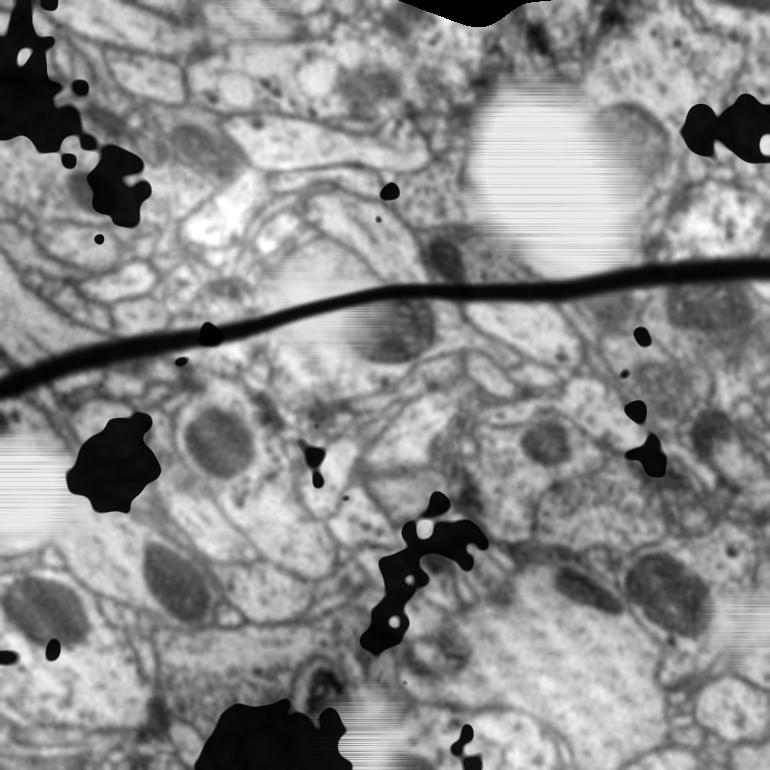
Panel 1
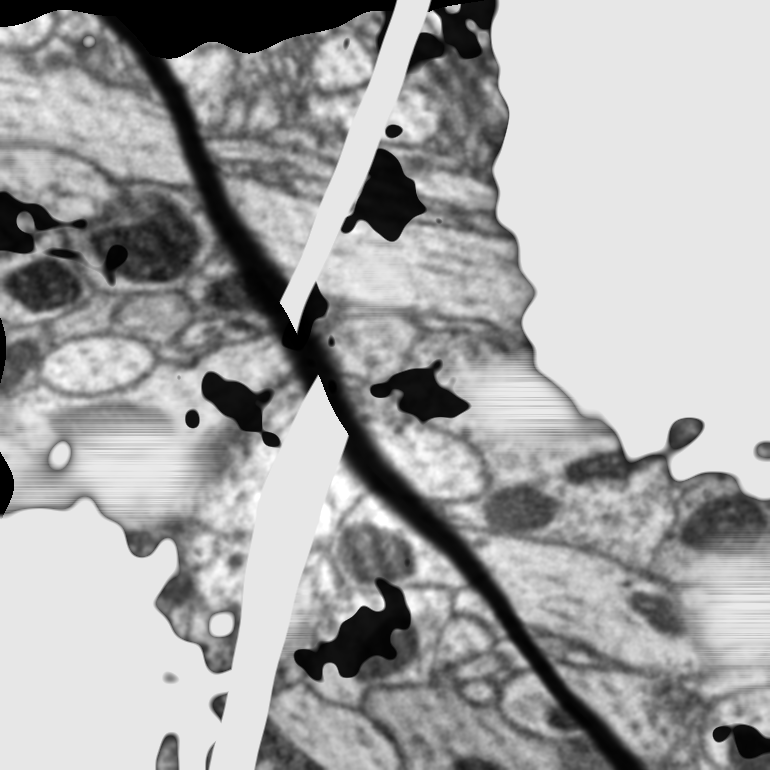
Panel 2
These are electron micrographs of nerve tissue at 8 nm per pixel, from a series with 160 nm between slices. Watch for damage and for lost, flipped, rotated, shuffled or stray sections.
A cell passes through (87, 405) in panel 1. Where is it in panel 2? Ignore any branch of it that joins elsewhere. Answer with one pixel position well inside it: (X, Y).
(381, 544)

